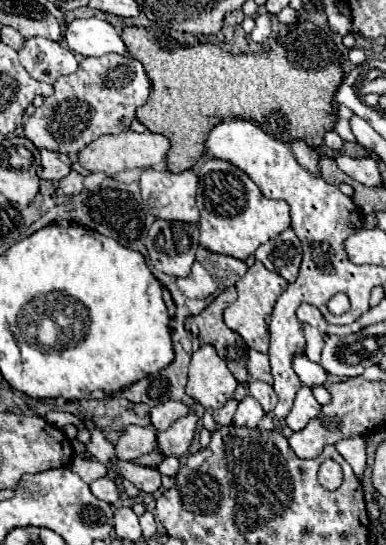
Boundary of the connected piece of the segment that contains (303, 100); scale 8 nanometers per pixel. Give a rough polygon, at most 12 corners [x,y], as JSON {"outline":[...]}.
{"outline":[[297,20],[235,56],[153,26],[121,38],[153,82],[137,120],[169,172],[211,126],[251,120],[311,148],[335,126],[331,36]]}

